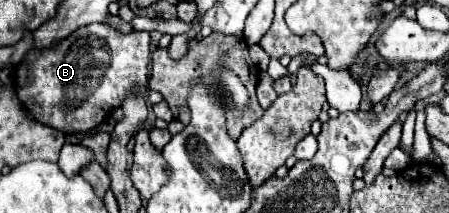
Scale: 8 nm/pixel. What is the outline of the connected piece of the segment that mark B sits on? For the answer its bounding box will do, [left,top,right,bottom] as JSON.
[17,25,149,135]

